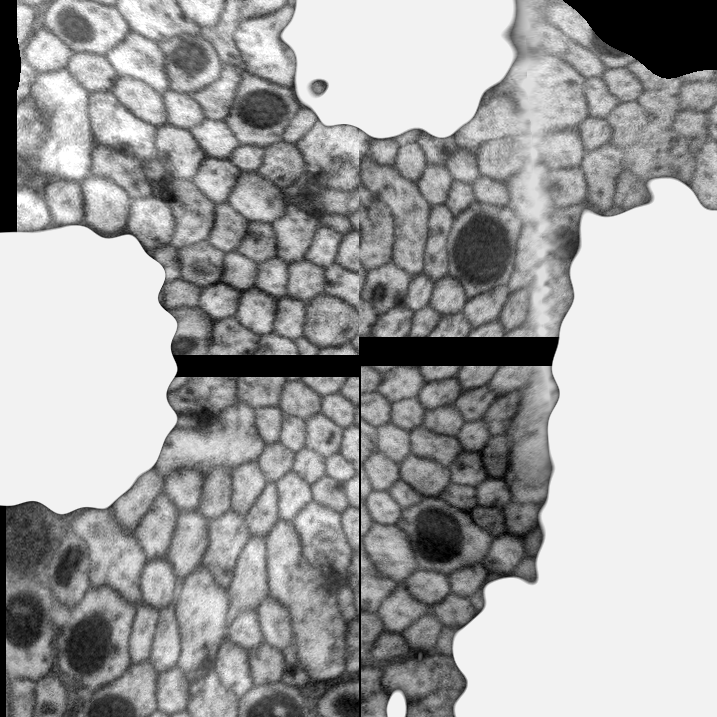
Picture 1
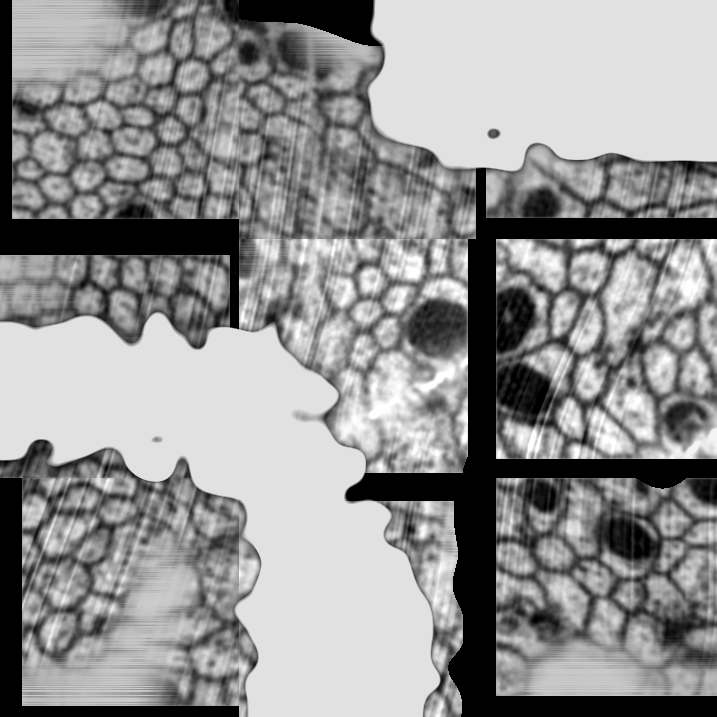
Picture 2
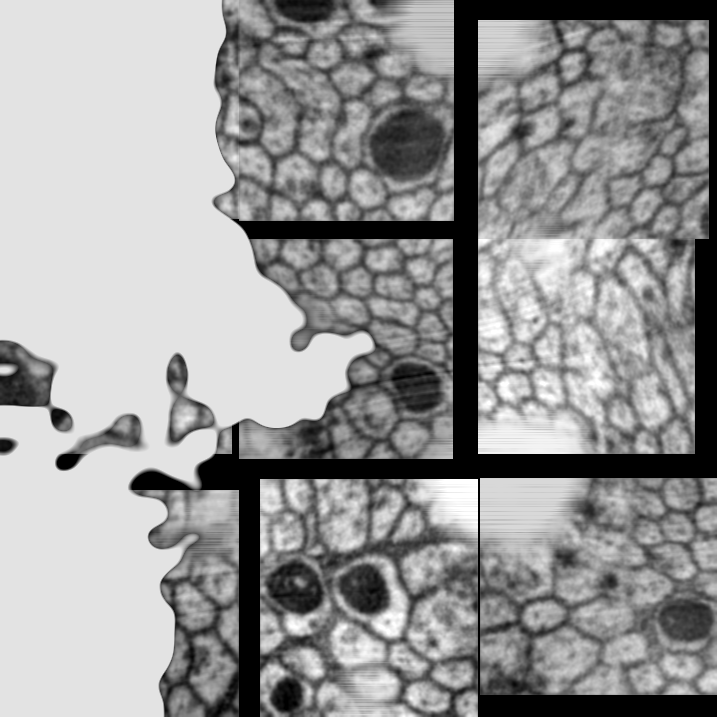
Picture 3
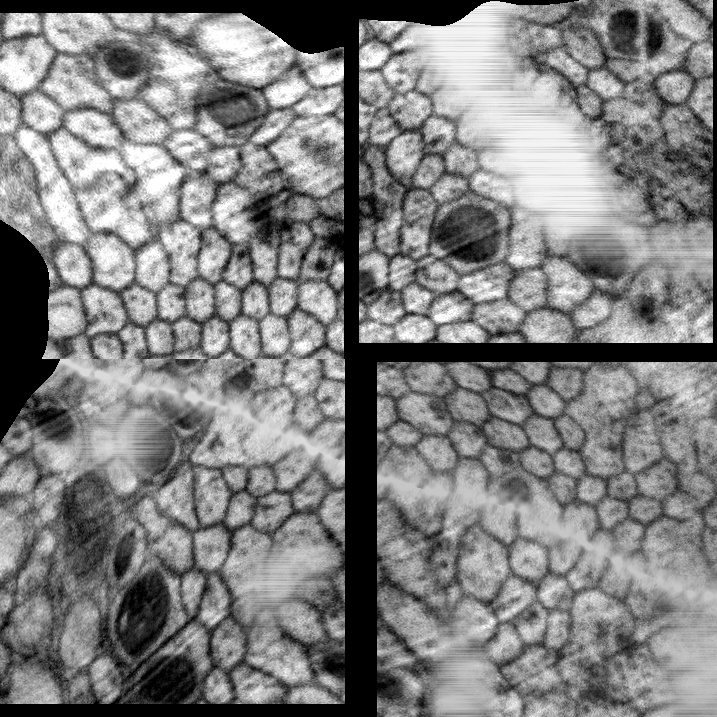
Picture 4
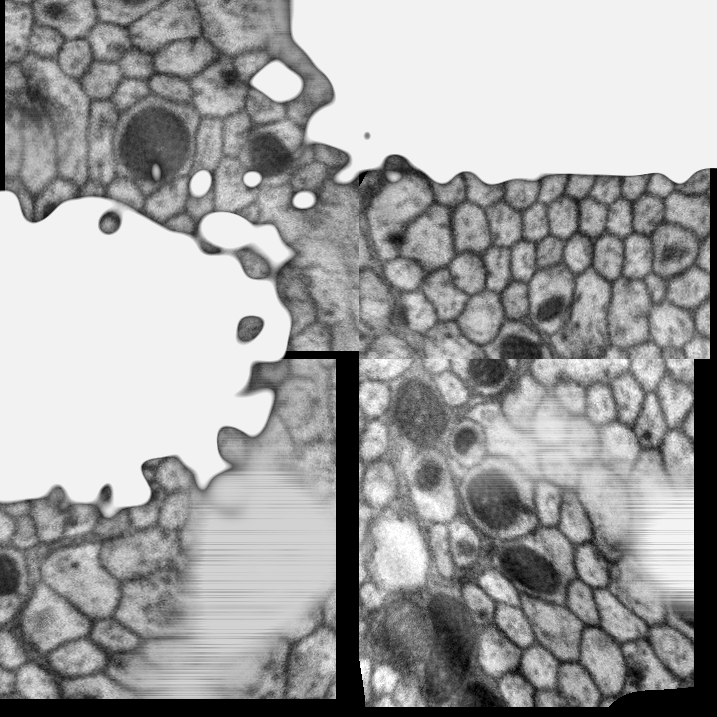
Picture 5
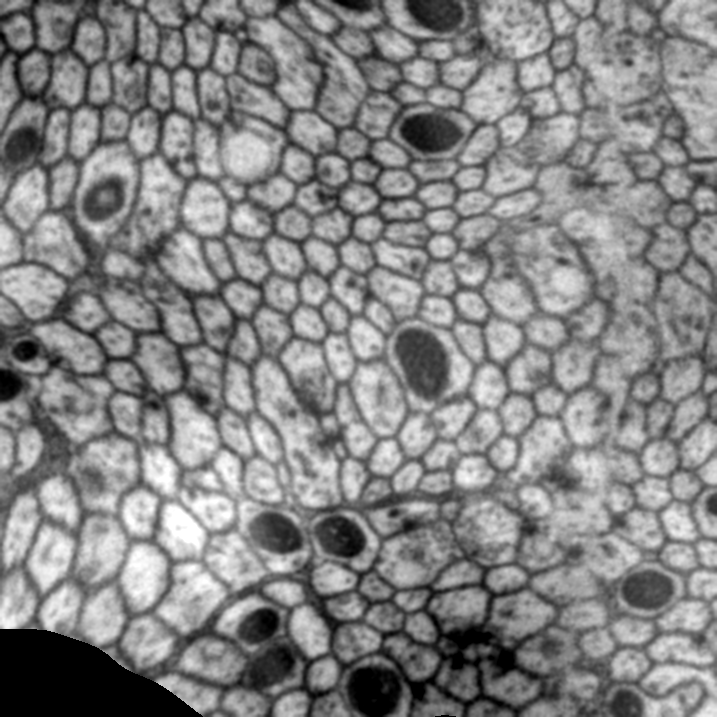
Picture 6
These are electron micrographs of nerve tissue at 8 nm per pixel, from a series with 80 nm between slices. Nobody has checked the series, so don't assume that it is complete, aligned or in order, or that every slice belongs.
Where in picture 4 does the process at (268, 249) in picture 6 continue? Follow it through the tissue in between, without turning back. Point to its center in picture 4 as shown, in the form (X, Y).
(338, 400)

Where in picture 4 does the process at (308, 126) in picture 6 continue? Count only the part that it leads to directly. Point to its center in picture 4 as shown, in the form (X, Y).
(366, 279)

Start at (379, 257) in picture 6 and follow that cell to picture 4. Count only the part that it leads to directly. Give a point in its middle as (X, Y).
(510, 408)

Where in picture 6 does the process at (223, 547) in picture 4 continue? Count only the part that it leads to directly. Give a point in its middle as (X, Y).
(123, 375)

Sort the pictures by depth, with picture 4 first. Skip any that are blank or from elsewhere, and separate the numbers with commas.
4, 2, 5, 1, 3, 6

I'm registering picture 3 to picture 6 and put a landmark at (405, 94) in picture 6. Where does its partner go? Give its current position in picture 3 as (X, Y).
(376, 93)

